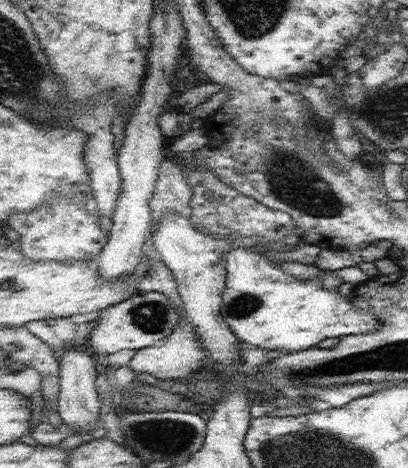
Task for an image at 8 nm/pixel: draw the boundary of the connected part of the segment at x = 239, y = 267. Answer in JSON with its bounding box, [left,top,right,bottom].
[220,247,380,352]

